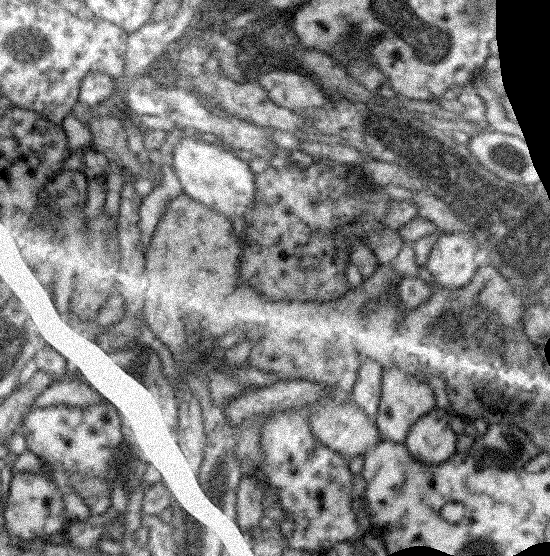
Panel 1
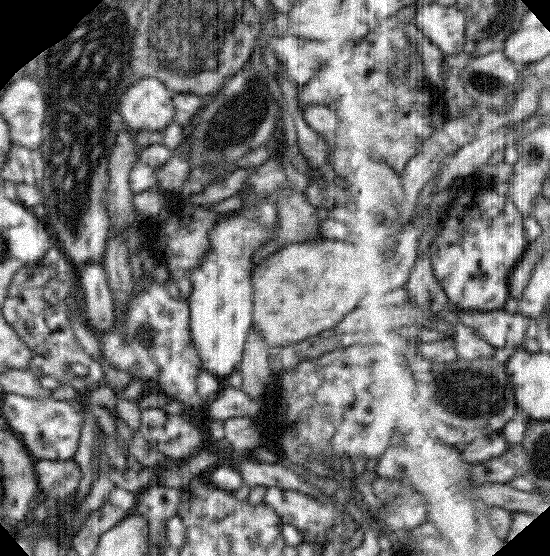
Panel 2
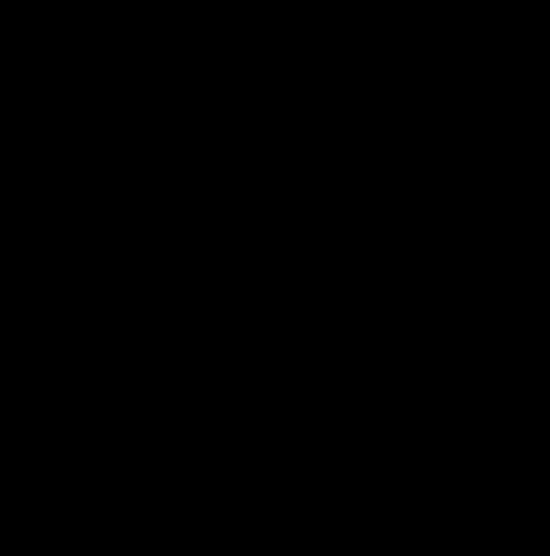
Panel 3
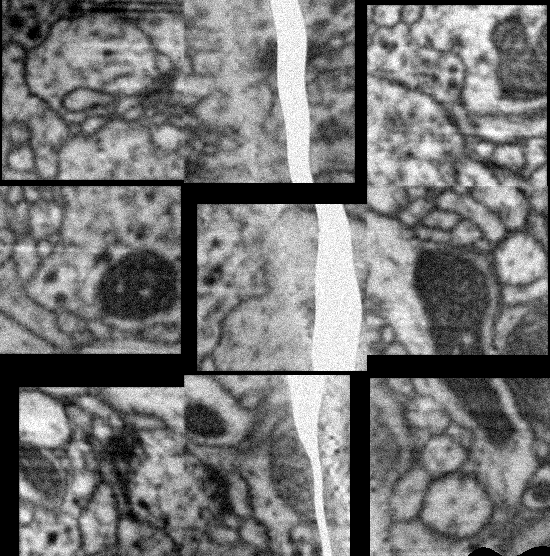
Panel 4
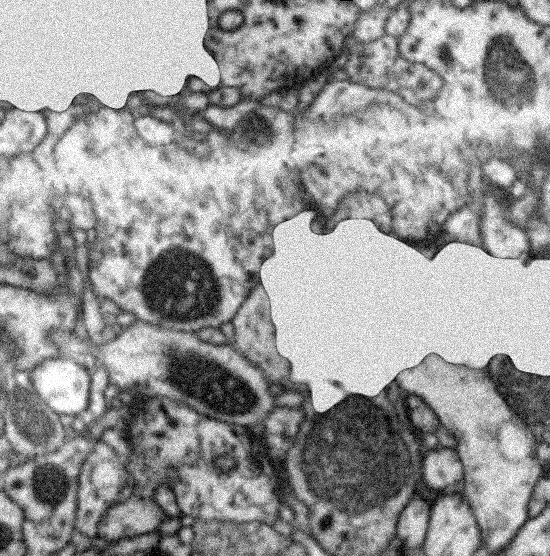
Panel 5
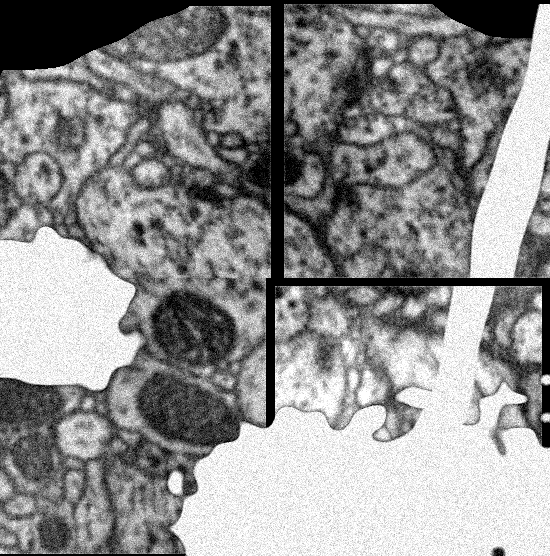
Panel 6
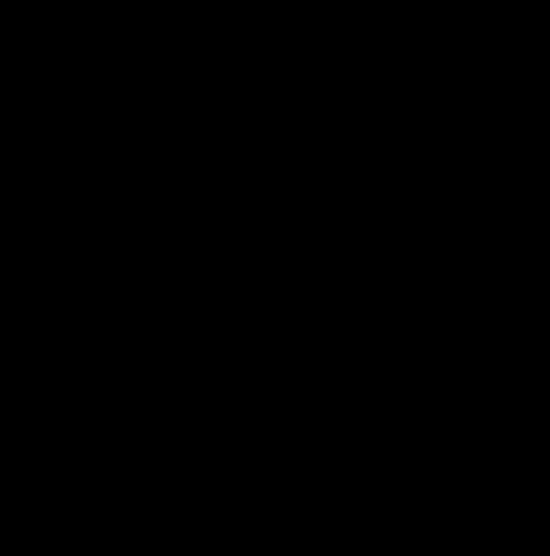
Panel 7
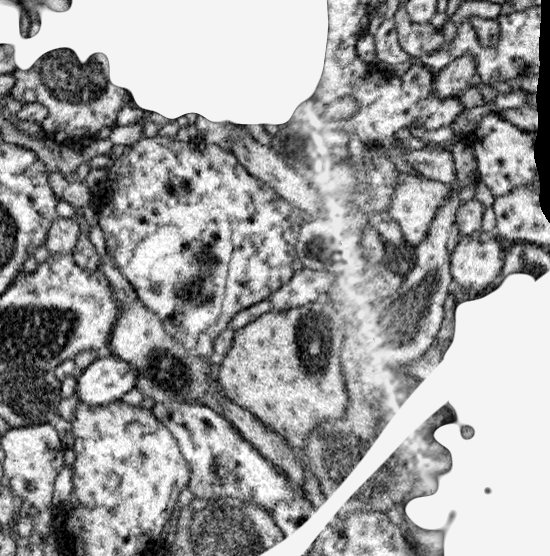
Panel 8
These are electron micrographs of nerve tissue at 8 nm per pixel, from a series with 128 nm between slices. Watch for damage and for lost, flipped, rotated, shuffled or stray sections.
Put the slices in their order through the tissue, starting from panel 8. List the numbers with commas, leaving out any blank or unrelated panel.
8, 6, 5, 4, 2, 1

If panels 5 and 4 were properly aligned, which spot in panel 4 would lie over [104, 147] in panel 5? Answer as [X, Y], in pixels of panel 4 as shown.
[108, 151]

